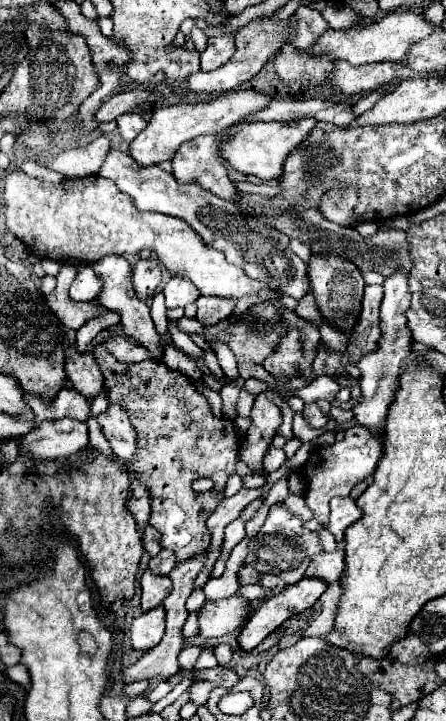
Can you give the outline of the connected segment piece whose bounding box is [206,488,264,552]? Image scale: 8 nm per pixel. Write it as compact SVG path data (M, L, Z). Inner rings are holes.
M242 488L242 490L238 490L234 496L230 496L230 498L224 498L220 504L218 504L218 508L212 512L212 516L208 518L208 530L212 532L212 544L210 544L210 552L216 548L216 546L220 546L222 544L222 540L224 540L224 528L226 528L226 524L228 522L232 522L232 520L236 520L240 514L242 514L242 510L252 502L252 500L262 500L262 496L264 496L264 492L262 492L262 488L254 488L254 490L248 490L248 488Z

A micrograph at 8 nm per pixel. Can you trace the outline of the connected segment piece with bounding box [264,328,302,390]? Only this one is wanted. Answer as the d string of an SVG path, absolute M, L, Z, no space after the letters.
M292 328L282 338L282 342L276 346L276 352L264 362L264 368L278 378L280 390L286 390L280 374L294 376L294 368L296 368L296 364L298 364L300 358L302 358L302 344L298 340L298 330Z

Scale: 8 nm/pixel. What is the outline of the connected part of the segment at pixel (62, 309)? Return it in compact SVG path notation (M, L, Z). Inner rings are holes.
M64 264L58 274L58 284L54 292L46 296L46 302L66 328L78 330L86 320L94 318L100 308L94 302L76 302L68 296L68 286L72 284L74 278L76 278L76 268Z

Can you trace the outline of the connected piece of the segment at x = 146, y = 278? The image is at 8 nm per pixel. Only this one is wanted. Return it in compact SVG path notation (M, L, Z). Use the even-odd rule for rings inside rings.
M156 258L138 260L138 264L134 266L134 290L138 298L144 300L146 296L152 296L160 280L162 280L162 266Z

